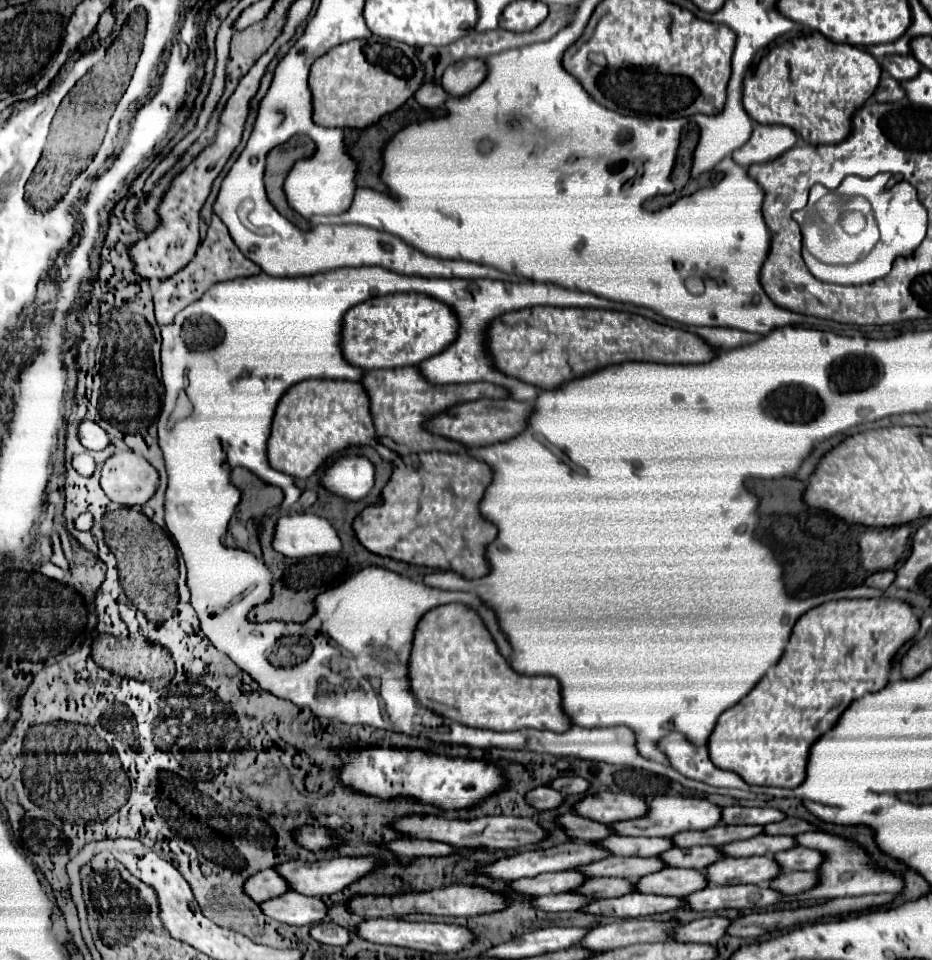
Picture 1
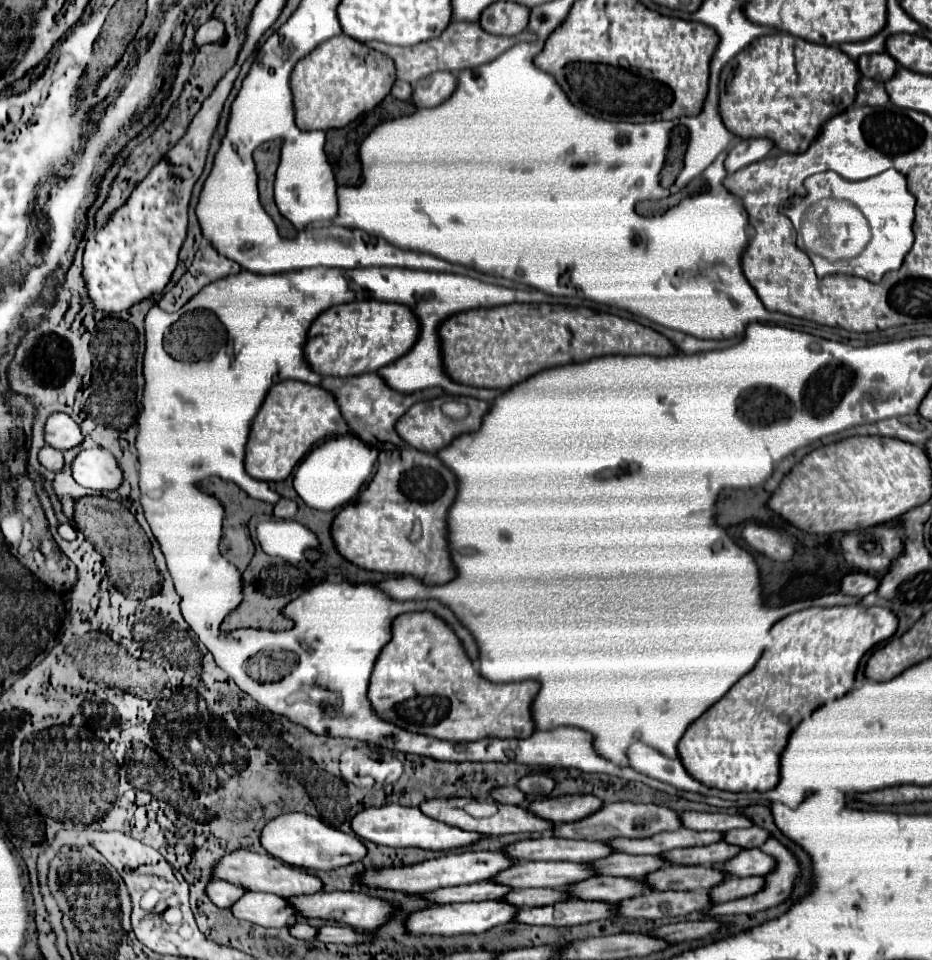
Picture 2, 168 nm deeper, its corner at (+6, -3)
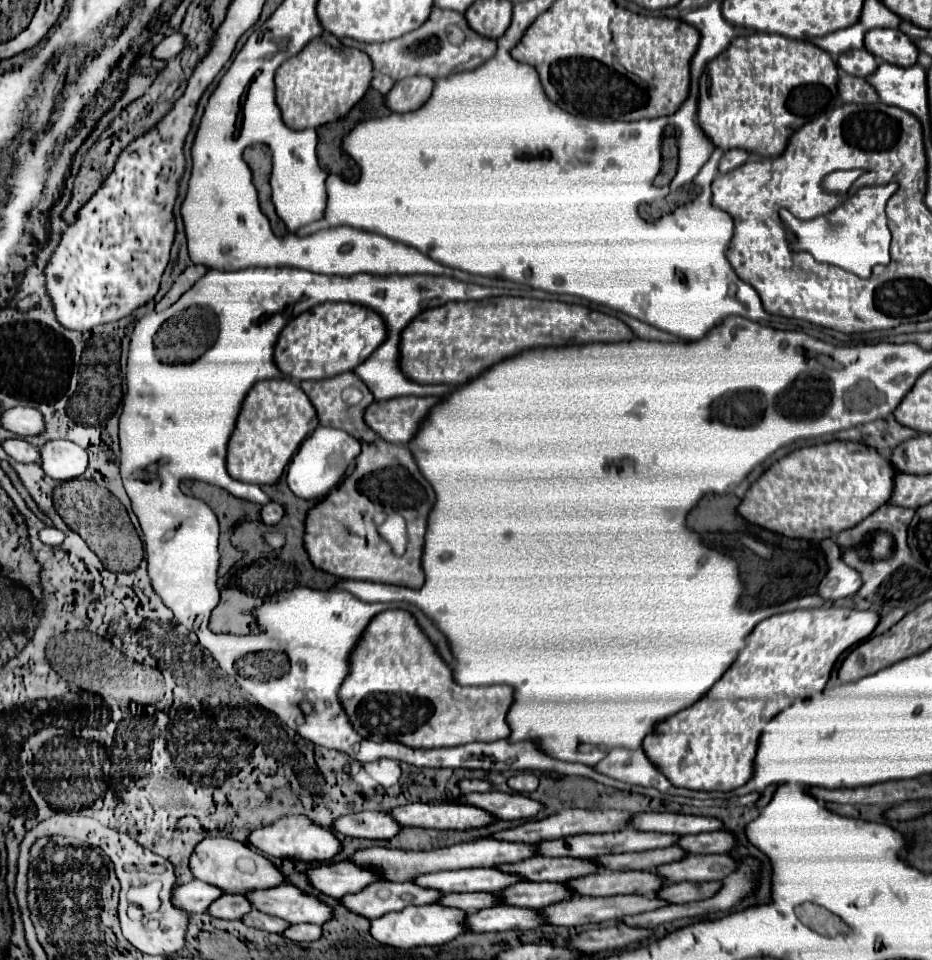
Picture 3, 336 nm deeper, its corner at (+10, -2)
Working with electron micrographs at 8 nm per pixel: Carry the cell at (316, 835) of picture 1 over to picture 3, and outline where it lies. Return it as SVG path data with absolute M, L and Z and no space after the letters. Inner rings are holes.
M282 816L264 828L256 828L248 840L264 854L292 862L330 862L342 850L336 834L312 822L308 816Z

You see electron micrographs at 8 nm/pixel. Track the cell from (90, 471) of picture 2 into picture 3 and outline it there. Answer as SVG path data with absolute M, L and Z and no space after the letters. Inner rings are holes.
M70 440L46 442L40 454L44 472L56 480L68 482L88 470L88 452Z

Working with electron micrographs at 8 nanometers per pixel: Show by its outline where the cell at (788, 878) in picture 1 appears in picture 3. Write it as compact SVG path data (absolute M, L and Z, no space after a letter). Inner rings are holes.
M680 882L666 884L658 896L670 900L672 904L684 904L694 900L708 900L722 888L722 882Z

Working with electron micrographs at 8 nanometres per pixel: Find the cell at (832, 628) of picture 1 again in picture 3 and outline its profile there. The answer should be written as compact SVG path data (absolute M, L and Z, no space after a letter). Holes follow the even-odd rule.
M808 608L792 610L784 614L770 616L762 620L746 640L744 650L730 666L730 670L712 686L712 690L694 702L690 708L670 716L666 722L656 726L656 730L646 736L644 750L674 780L674 786L690 790L720 790L728 792L744 786L754 776L754 758L758 750L758 740L764 730L764 722L790 708L796 700L812 696L812 692L822 692L830 680L832 668L838 658L854 644L866 640L878 626L880 616L874 610L854 610L854 608Z

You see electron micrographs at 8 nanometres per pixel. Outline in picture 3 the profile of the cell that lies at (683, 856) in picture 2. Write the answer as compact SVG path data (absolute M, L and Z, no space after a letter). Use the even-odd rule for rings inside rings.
M674 844L668 848L660 848L660 850L646 850L646 852L636 852L636 854L612 854L612 856L596 858L596 860L602 860L602 864L606 864L606 870L646 870L646 872L652 872L658 866L678 862L684 856L688 856L684 852L684 848Z

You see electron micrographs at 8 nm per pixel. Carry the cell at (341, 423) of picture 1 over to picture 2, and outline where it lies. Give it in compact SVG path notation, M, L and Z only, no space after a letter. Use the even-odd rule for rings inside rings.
M280 381L268 389L260 411L252 421L244 469L254 479L268 483L284 481L316 443L346 433L350 433L350 429L342 419L332 393L302 381Z

